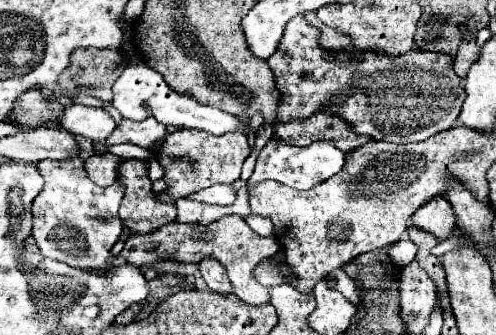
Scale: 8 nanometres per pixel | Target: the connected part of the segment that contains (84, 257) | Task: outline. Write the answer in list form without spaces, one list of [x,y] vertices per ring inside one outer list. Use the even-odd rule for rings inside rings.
[[[74,158],[71,162],[59,162],[59,160],[41,160],[35,164],[39,174],[45,178],[43,190],[37,194],[33,200],[33,238],[35,244],[39,246],[41,254],[65,262],[73,268],[87,270],[87,272],[109,272],[111,262],[113,262],[113,246],[119,240],[123,232],[123,222],[119,220],[119,204],[124,196],[124,184],[120,178],[117,178],[109,188],[97,186],[85,172],[84,162],[81,159]]]

